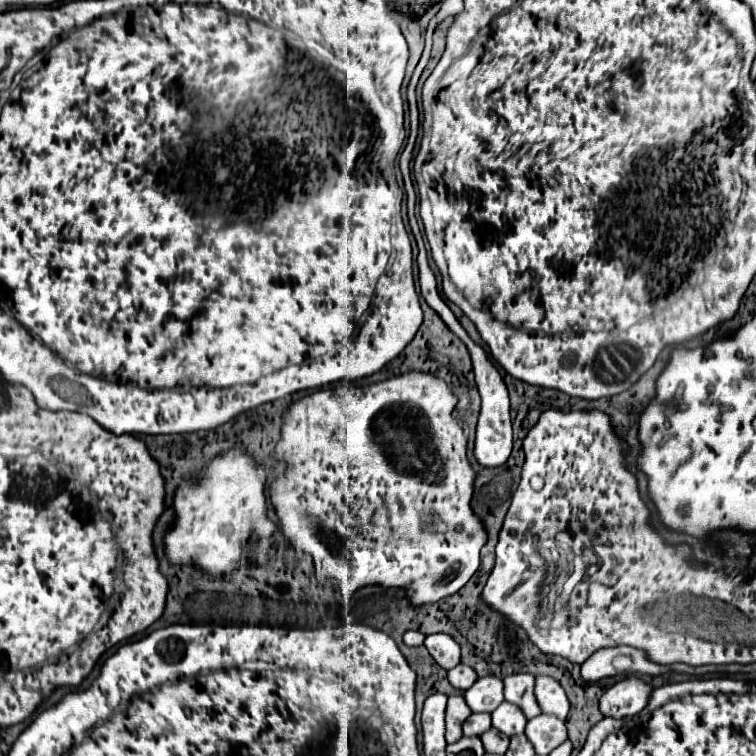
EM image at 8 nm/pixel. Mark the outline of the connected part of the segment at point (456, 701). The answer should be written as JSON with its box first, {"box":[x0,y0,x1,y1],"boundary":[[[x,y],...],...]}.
{"box":[445,695,471,743],"boundary":[[[451,695],[447,701],[447,711],[445,711],[445,727],[447,727],[445,739],[447,739],[447,743],[455,743],[463,737],[461,725],[469,715],[471,715],[471,709],[467,707],[463,695]]]}

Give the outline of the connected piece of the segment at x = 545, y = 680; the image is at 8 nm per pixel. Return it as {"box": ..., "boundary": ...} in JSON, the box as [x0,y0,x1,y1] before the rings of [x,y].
{"box":[535,677,569,719],"boundary":[[[537,677],[535,679],[535,697],[541,707],[541,713],[557,715],[559,719],[565,719],[569,713],[569,699],[563,691],[563,687],[551,679],[551,677]]]}

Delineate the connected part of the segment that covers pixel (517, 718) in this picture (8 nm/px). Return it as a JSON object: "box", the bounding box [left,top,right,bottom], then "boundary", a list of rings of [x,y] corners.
{"box":[491,701,525,737],"boundary":[[[503,701],[493,713],[491,713],[491,725],[501,731],[503,735],[507,737],[513,737],[513,735],[521,735],[525,731],[525,715],[521,713],[519,707],[515,707],[513,703],[507,703]]]}

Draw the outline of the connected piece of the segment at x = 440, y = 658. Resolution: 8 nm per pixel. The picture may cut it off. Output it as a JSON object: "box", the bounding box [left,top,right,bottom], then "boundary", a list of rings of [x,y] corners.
{"box":[425,633,461,671],"boundary":[[[445,633],[427,635],[425,637],[425,647],[431,653],[431,657],[437,661],[439,667],[449,671],[451,667],[459,665],[461,651],[459,651],[459,645],[449,635],[445,635]]]}

